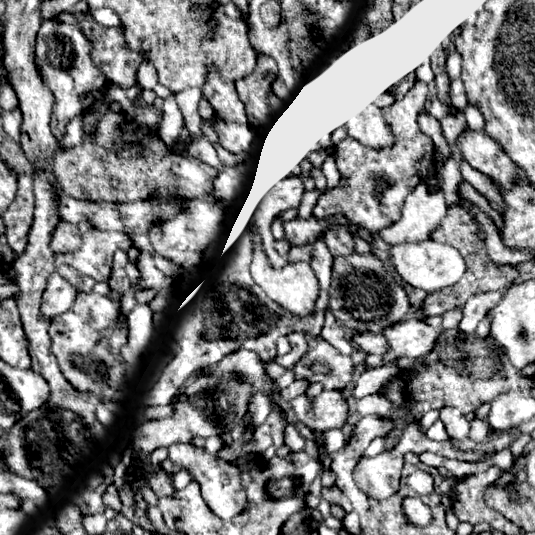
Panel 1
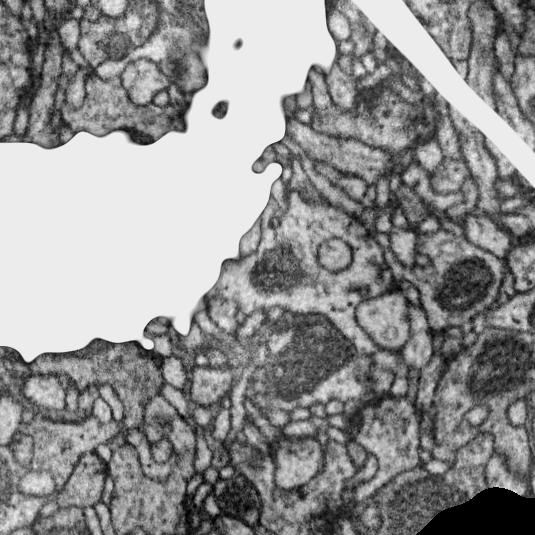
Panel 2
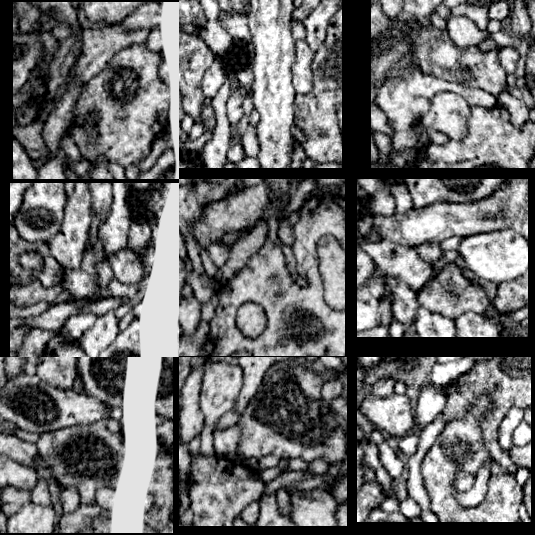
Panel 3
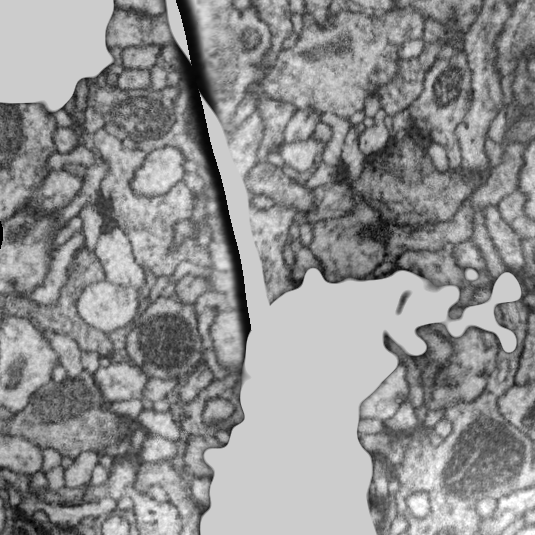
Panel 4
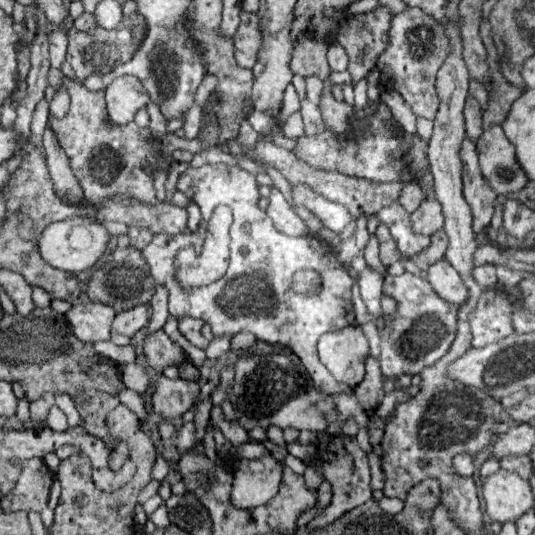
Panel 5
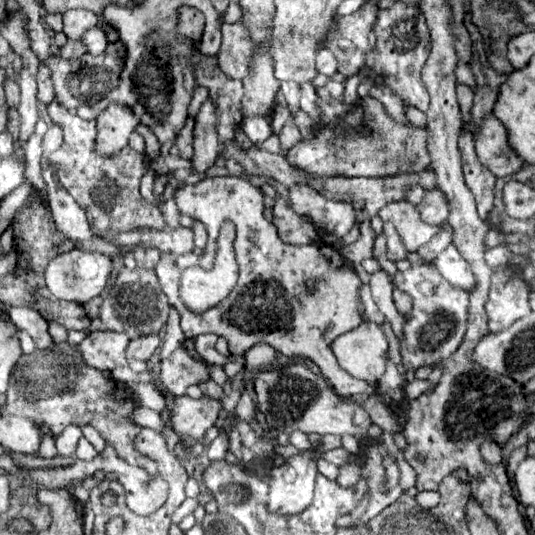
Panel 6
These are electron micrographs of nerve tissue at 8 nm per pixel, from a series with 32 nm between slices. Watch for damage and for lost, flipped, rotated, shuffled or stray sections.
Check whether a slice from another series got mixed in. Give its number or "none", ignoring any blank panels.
none

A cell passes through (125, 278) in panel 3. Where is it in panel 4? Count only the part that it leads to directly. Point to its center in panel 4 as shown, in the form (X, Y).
(467, 255)

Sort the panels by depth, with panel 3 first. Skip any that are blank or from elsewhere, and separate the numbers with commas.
3, 2, 5, 6, 1, 4

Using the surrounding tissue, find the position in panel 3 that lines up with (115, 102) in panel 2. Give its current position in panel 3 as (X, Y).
(484, 134)

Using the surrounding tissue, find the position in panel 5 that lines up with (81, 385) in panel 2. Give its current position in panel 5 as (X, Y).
(35, 393)

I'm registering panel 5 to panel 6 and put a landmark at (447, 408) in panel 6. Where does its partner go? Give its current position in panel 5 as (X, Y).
(423, 417)

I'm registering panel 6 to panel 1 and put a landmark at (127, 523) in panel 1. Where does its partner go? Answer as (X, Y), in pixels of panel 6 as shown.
(395, 502)

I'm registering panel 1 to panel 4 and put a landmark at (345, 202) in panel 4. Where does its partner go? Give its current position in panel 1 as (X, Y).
(182, 181)

